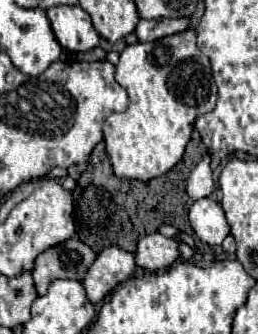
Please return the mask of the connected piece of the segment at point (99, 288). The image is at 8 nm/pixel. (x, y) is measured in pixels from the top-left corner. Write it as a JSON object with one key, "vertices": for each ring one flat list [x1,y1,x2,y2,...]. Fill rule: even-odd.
{"vertices":[[110,245,110,247,104,247,96,261,90,265,82,285,86,289,86,295,92,303,98,303,108,291,112,291,118,283,126,281,136,269,136,263,134,263,134,255,116,247,116,245]]}

